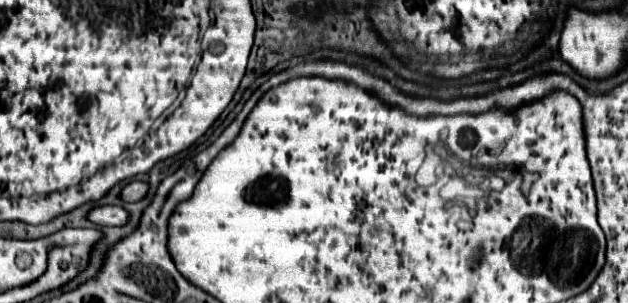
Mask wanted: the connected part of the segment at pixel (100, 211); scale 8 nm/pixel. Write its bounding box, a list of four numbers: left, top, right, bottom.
[88,205,128,227]

